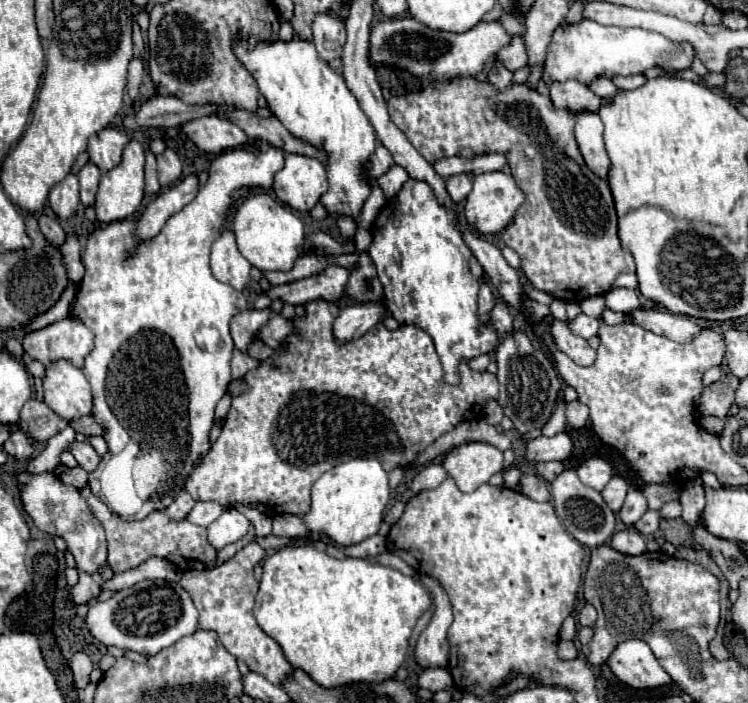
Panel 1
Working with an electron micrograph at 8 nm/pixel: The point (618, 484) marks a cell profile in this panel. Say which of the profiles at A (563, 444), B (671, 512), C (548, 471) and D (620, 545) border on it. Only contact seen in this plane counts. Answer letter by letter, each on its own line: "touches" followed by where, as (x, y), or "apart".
A: apart
B: apart
C: apart
D: apart

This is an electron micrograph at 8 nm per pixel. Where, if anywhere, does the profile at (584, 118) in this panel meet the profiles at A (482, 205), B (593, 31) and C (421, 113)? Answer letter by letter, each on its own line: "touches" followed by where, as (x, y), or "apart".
A: apart
B: apart
C: touches (581, 153)

